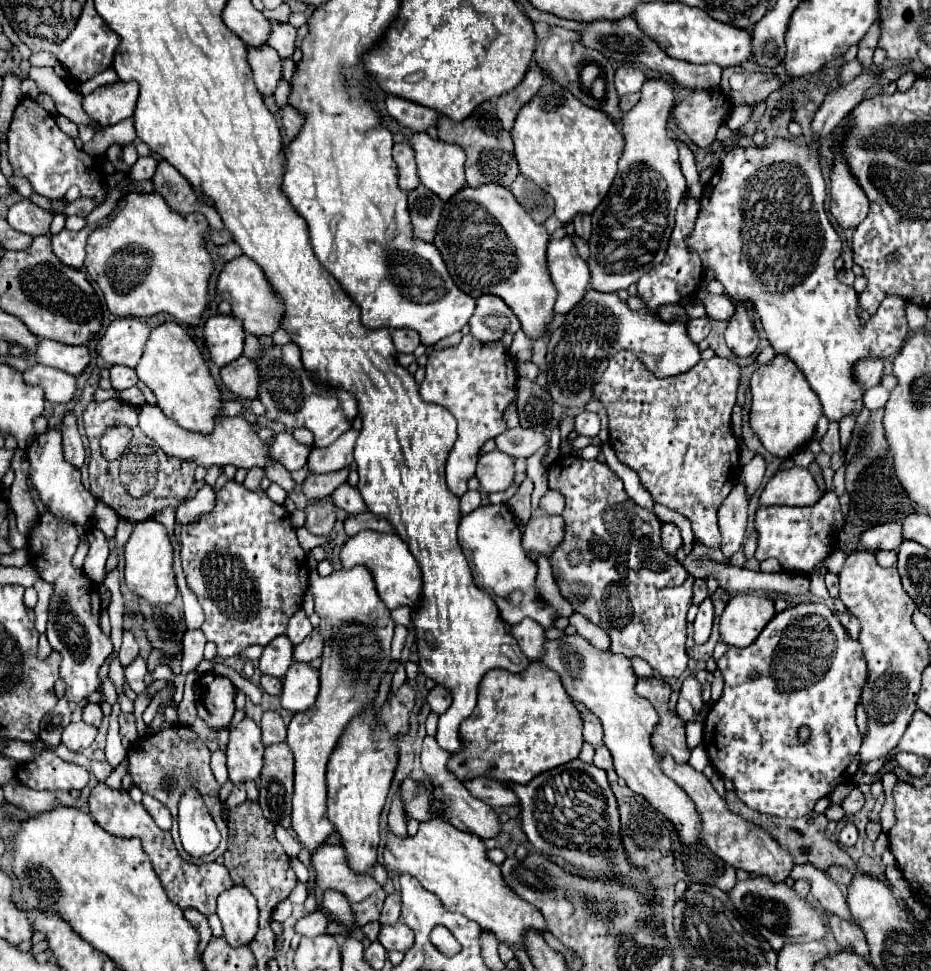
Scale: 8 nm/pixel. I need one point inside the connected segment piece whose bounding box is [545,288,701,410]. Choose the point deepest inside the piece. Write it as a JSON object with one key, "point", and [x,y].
{"point":[601,325]}

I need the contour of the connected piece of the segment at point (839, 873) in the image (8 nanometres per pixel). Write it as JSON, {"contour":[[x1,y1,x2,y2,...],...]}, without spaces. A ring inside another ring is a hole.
{"contour":[[833,866,833,868,829,868,827,874,831,876,831,880,835,880,839,886,845,886,845,888,847,888,847,886,851,884,851,880,853,880,851,872,847,872,847,870,841,868,841,866]]}

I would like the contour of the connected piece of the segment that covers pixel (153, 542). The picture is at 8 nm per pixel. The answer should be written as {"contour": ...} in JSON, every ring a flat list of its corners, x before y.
{"contour":[[147,520,135,524,129,542,123,548,125,552,125,584,137,596,153,604,173,602,177,594,177,582,173,574,173,546,167,536,167,530,157,520]]}

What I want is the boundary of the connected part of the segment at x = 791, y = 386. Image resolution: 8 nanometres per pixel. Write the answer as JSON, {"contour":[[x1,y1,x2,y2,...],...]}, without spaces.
{"contour":[[777,354,769,364,759,366,753,372,751,396,749,424,767,452,779,458,789,458,811,440,821,416,821,402,819,396,815,396,815,390,807,384,803,372,787,356]]}

